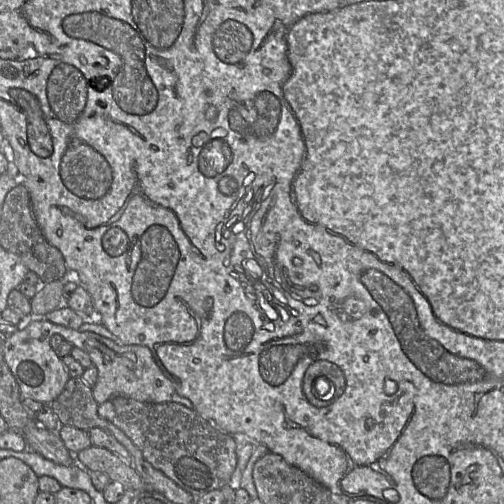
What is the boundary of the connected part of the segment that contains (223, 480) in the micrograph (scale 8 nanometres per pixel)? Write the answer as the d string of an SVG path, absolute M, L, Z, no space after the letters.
M116 396L99 404L97 411L122 430L153 467L194 497L221 490L229 483L237 465L236 442L195 410L174 402L140 402Z

